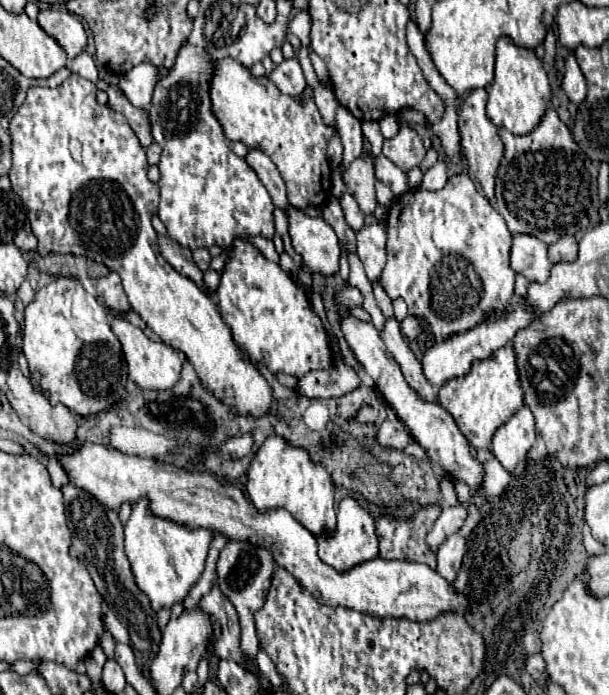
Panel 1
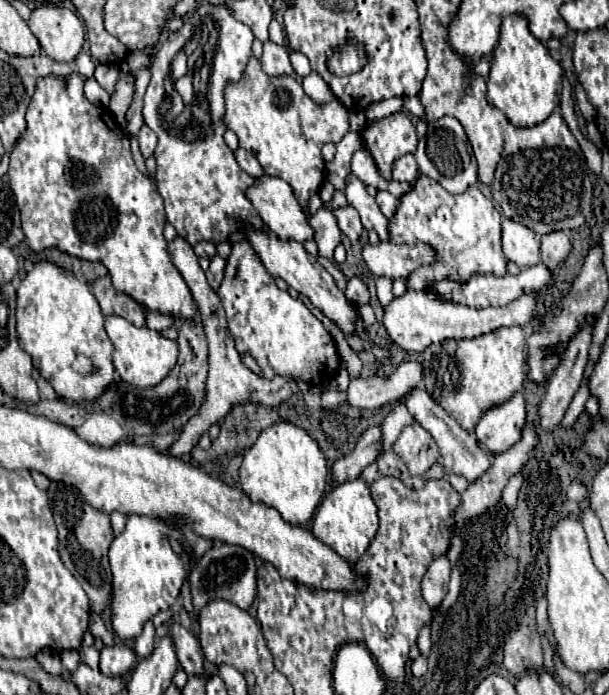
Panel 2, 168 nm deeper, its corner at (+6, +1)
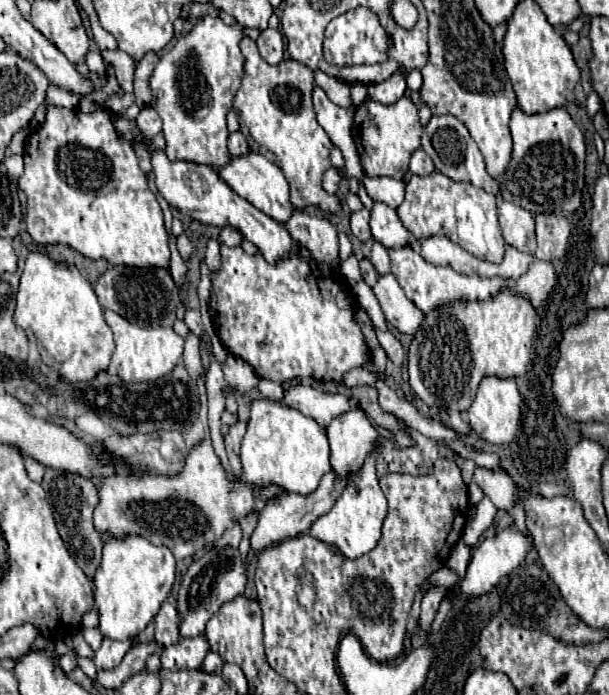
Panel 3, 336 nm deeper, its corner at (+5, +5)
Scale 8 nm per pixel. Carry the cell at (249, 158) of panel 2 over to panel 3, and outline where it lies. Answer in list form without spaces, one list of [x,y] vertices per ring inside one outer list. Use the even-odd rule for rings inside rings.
[[[234,131],[230,133],[228,137],[228,151],[230,153],[248,153],[248,143],[246,143],[246,137],[240,133],[240,131]]]

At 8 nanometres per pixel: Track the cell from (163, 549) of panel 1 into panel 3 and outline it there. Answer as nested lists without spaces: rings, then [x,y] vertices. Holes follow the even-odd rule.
[[[144,537],[110,539],[104,545],[102,561],[94,575],[94,605],[100,617],[100,633],[108,639],[126,641],[142,631],[172,591],[176,579],[174,565],[176,559],[170,549],[152,545]]]

